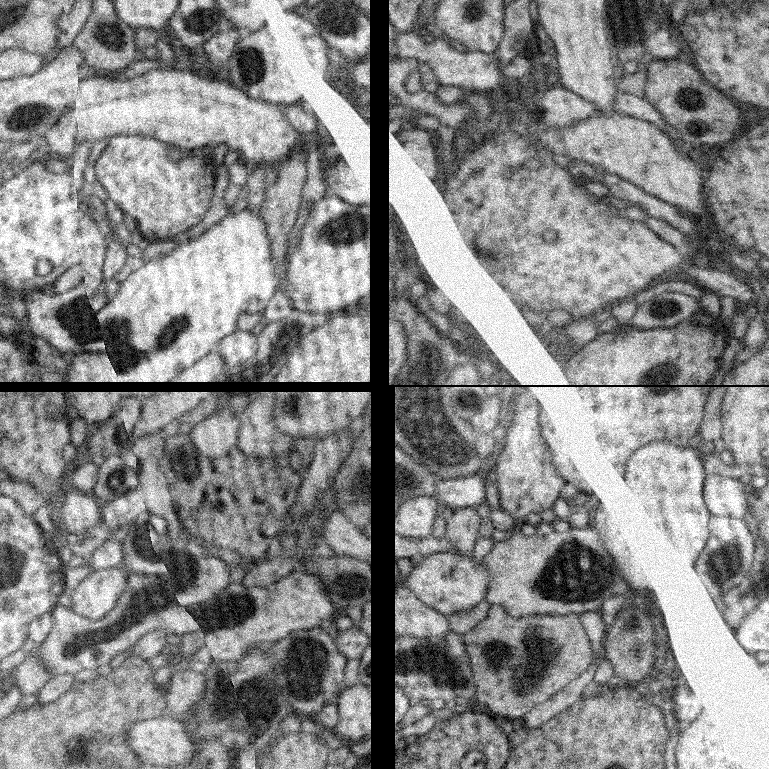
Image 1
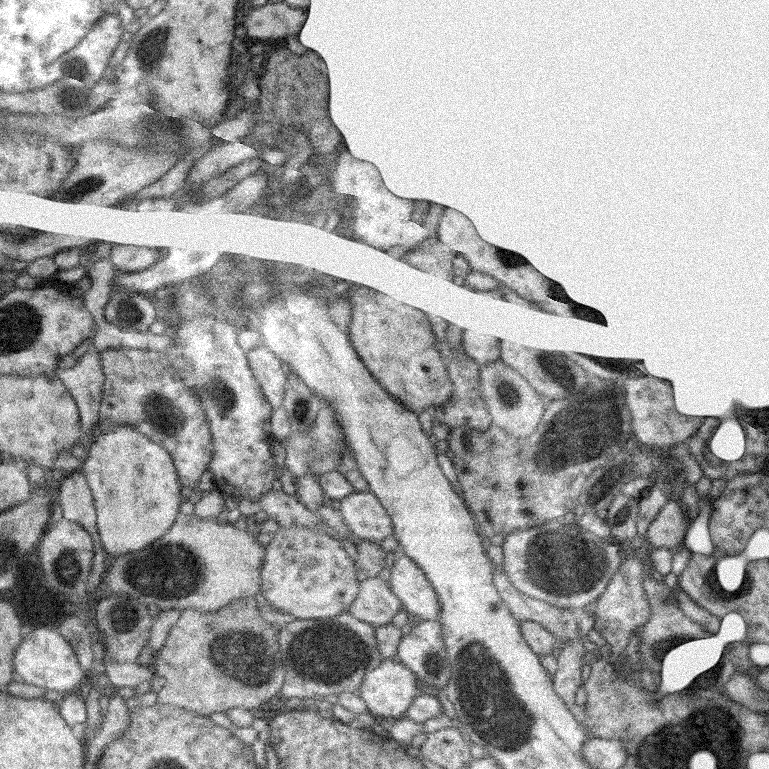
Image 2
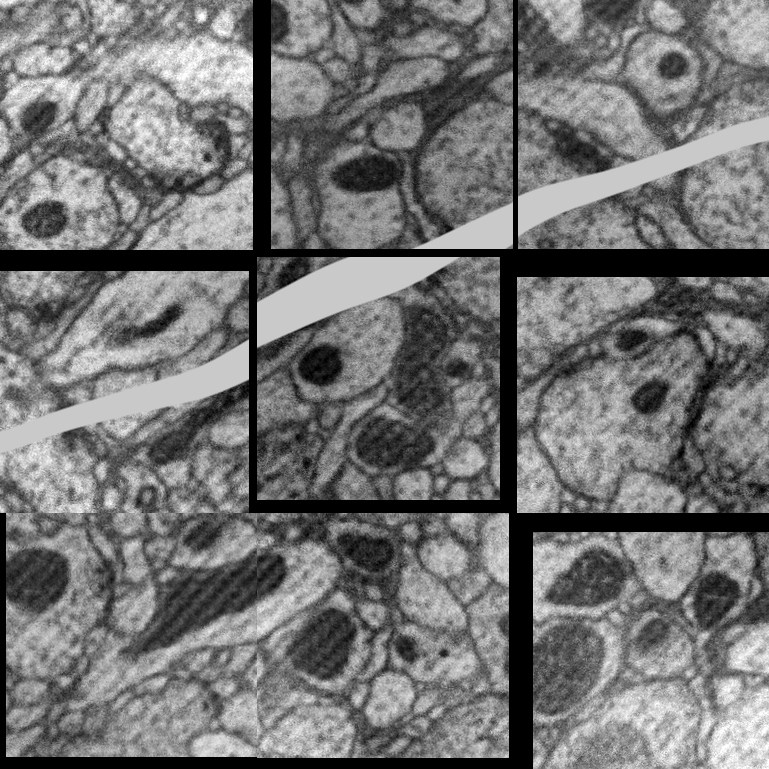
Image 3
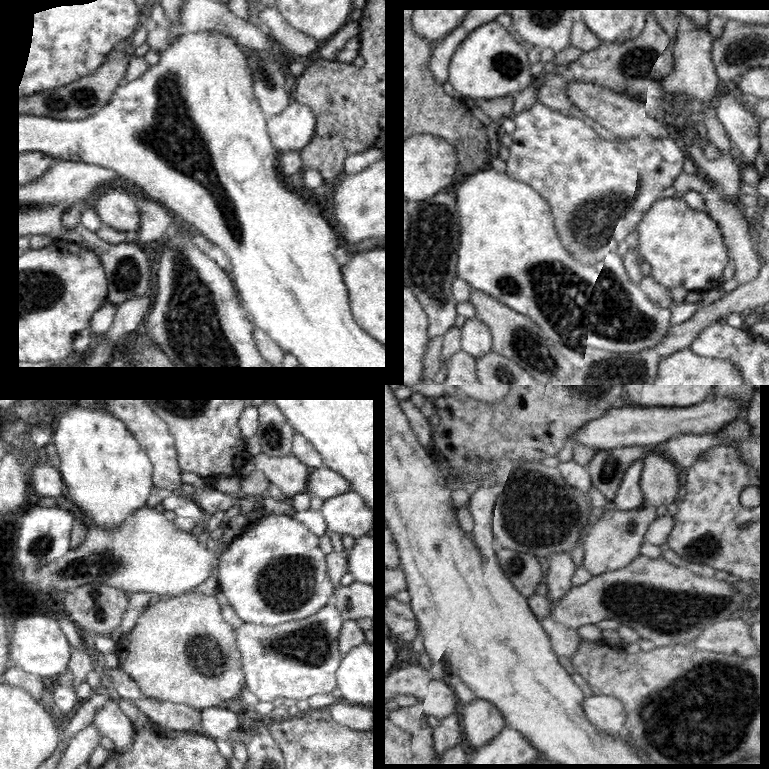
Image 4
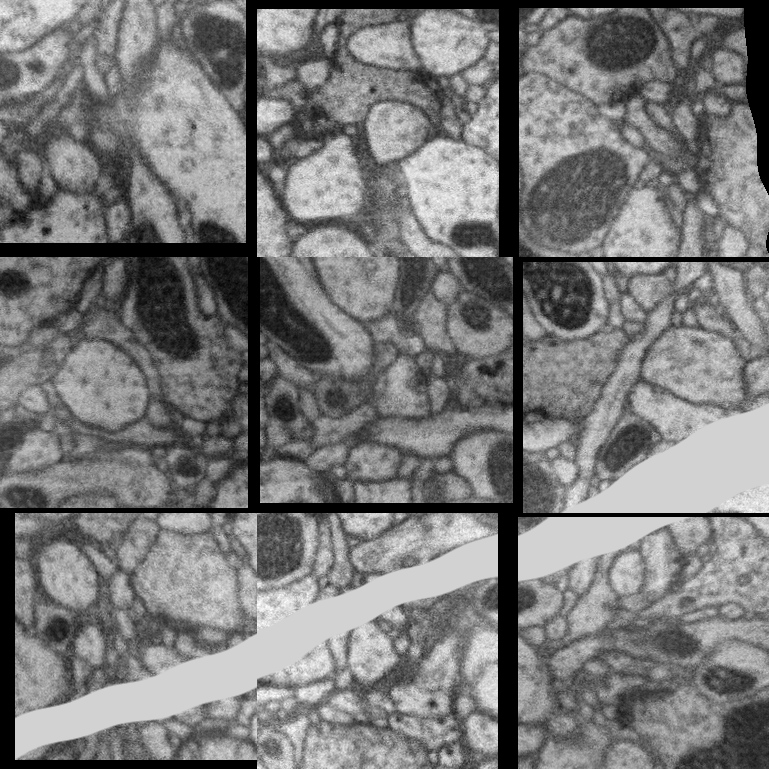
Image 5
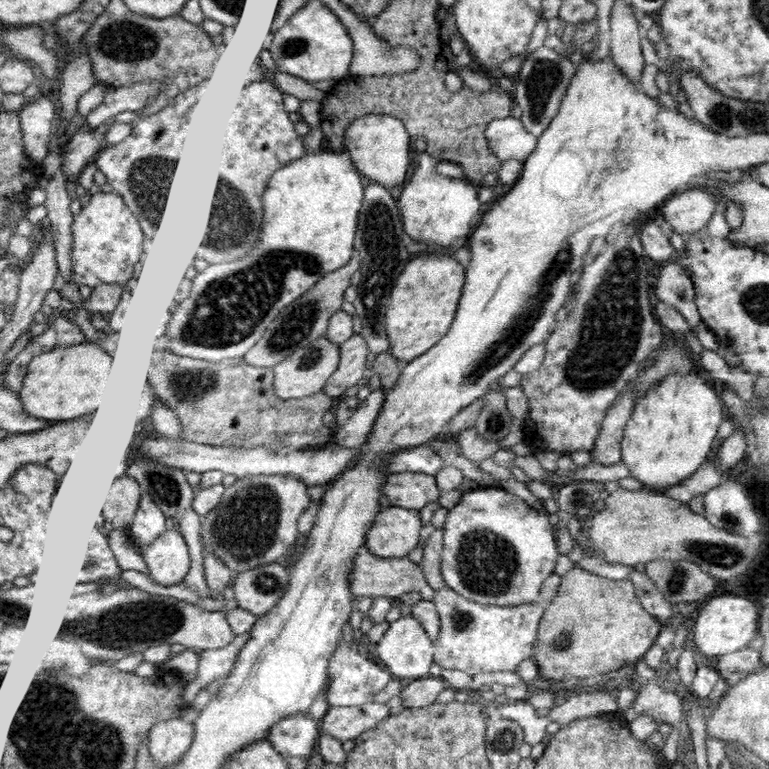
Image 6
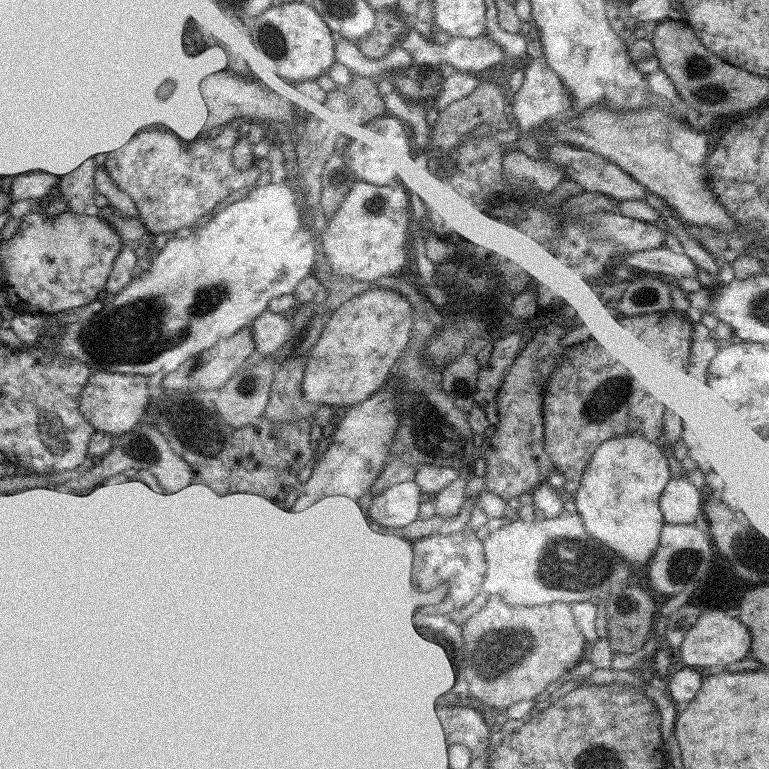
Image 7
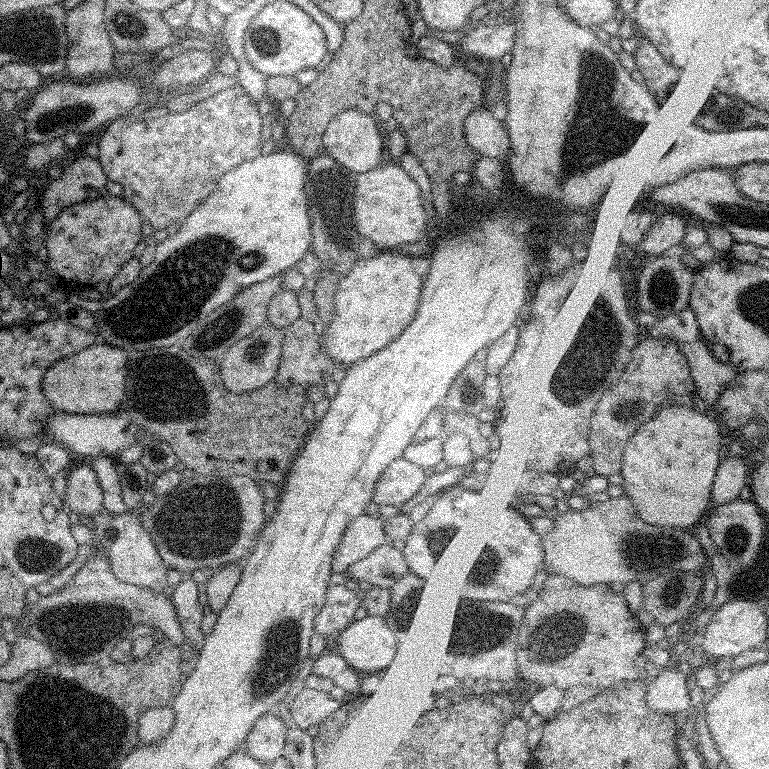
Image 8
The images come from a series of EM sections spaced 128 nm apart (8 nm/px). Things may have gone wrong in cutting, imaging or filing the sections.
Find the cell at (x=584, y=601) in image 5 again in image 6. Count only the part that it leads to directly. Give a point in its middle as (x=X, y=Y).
(x=170, y=490)

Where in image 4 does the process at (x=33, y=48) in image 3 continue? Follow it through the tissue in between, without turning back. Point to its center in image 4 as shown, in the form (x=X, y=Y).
(x=764, y=83)

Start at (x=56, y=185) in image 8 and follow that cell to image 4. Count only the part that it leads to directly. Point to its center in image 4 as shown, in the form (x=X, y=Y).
(x=729, y=215)

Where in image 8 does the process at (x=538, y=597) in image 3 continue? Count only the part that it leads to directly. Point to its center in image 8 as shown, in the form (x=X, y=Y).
(x=605, y=545)

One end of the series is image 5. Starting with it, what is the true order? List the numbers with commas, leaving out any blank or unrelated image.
5, 6, 4, 8, 2, 7, 1, 3

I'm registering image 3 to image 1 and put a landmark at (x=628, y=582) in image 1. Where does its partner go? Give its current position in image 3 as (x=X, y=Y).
(x=655, y=581)

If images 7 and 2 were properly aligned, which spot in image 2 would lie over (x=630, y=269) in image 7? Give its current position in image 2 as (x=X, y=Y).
(x=151, y=294)

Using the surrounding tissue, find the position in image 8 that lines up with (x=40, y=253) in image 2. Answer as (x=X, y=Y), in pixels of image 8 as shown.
(x=744, y=239)

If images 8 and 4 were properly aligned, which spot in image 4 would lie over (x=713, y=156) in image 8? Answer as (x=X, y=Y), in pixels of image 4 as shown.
(x=80, y=145)

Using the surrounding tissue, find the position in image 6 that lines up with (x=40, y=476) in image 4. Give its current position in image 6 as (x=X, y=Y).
(x=734, y=457)

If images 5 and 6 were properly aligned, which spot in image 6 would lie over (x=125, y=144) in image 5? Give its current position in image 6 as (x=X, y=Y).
(x=643, y=182)

